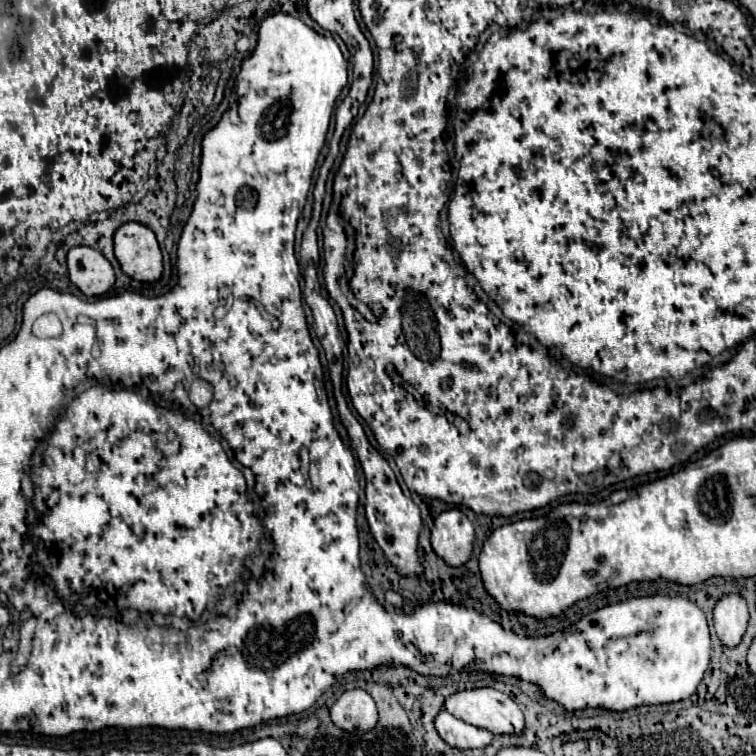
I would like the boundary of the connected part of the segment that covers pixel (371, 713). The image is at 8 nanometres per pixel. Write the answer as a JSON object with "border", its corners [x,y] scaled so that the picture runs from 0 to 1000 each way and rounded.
{"border":[[[460,911],[437,935],[437,948],[455,967],[487,967],[497,959],[500,940],[481,911]]]}

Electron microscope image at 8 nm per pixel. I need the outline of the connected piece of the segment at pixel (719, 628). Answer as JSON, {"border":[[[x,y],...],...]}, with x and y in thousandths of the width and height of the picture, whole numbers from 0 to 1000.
{"border":[[[960,784],[944,803],[944,829],[960,856],[974,856],[989,827],[989,800],[979,784]]]}

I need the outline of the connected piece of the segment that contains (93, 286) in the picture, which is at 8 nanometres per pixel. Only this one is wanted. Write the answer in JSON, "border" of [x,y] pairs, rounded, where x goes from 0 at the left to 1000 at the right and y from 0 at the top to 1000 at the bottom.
{"border":[[[95,327],[90,332],[93,372],[116,393],[138,390],[153,372],[146,345],[122,327]]]}

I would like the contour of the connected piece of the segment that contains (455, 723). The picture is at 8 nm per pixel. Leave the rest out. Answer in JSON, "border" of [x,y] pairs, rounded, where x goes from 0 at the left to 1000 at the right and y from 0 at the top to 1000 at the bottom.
{"border":[[[582,940],[574,951],[579,972],[595,985],[595,988],[608,988],[608,991],[627,991],[627,988],[640,988],[648,983],[651,970],[646,964],[614,956],[595,946],[593,940]]]}

